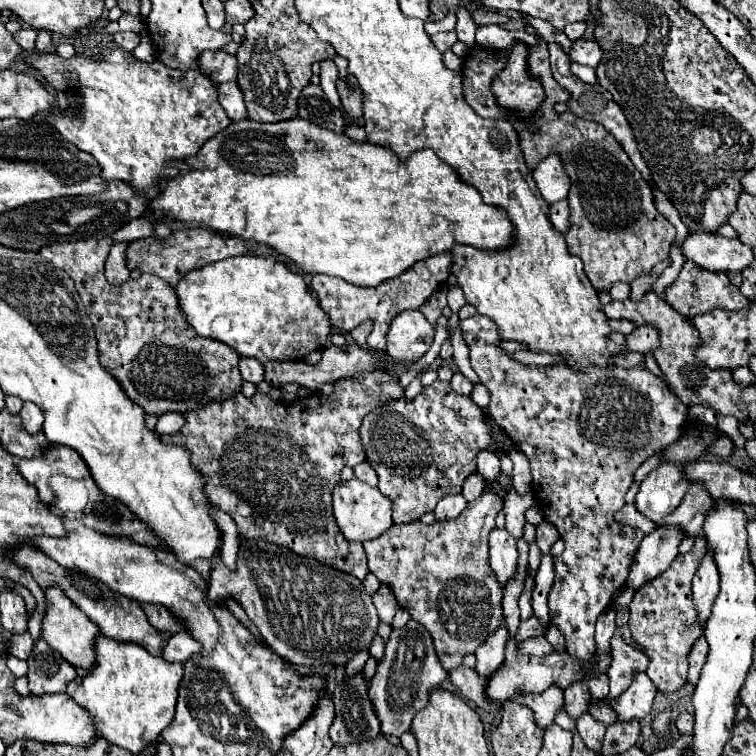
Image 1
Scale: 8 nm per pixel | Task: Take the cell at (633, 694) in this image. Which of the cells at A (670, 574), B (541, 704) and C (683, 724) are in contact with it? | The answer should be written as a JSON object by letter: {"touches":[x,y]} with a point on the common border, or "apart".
{"A":{"touches":[652,681]},"B":"apart","C":"apart"}

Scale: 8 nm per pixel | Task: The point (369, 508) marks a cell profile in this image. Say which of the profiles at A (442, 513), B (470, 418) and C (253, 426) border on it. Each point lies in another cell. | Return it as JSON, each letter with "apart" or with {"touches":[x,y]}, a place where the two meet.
{"A":"apart","B":{"touches":[390,501]},"C":{"touches":[336,520]}}

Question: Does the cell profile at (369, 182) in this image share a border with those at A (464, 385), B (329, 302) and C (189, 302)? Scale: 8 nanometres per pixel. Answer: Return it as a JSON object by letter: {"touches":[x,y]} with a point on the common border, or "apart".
{"A":"apart","B":{"touches":[383,281]},"C":{"touches":[283,258]}}

